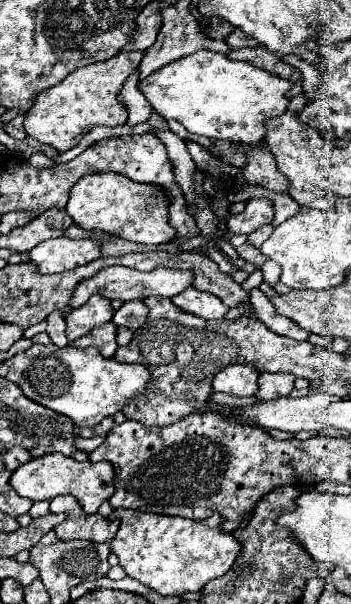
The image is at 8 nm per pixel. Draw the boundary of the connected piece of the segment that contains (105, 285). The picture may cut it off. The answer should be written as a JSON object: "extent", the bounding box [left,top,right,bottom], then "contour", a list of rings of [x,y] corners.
{"extent":[72,266,194,308],"contour":[[[110,266],[100,270],[96,276],[80,282],[80,286],[76,286],[74,296],[72,296],[72,308],[78,308],[82,304],[88,302],[88,298],[92,294],[100,294],[106,296],[110,300],[122,300],[122,302],[130,302],[130,300],[144,300],[148,296],[166,296],[166,298],[174,298],[176,294],[180,294],[180,290],[192,286],[194,282],[194,274],[190,270],[180,270],[180,268],[164,268],[158,266],[150,272],[140,272],[134,268],[126,268],[126,266]]]}

